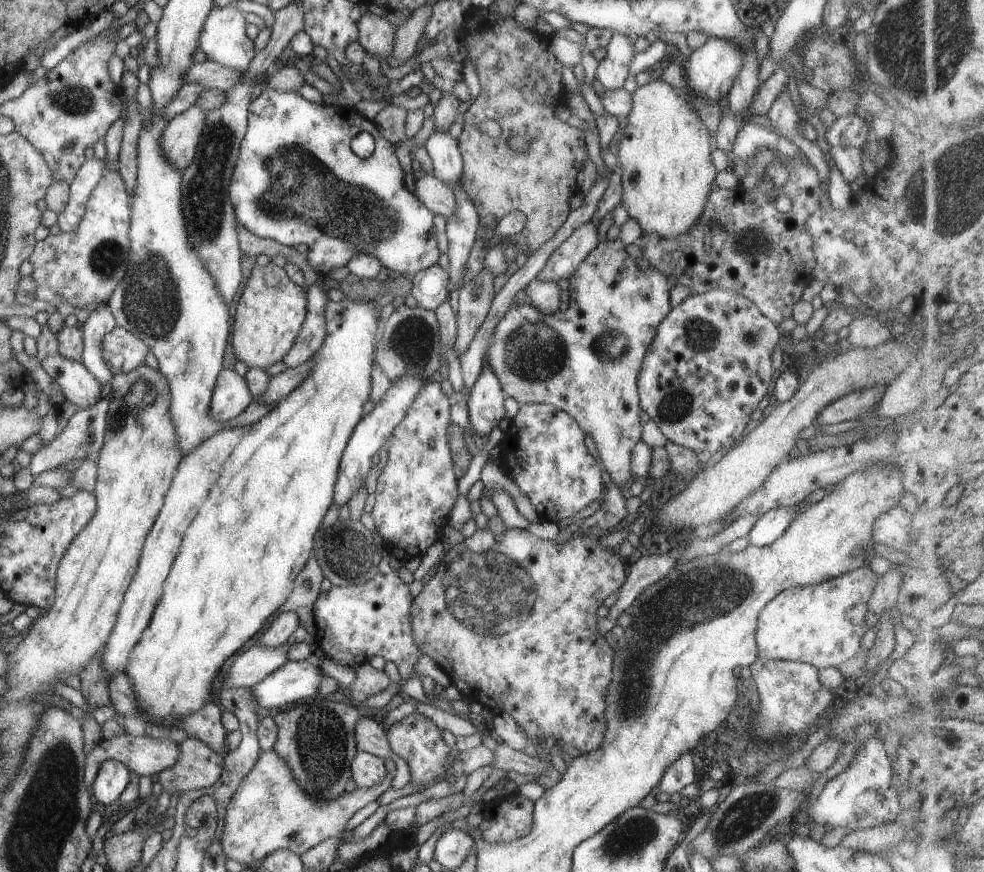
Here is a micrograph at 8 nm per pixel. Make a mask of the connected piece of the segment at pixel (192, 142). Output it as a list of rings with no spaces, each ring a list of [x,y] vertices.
[[[195,104],[175,114],[161,132],[159,148],[163,158],[177,170],[183,170],[195,156],[207,111]]]

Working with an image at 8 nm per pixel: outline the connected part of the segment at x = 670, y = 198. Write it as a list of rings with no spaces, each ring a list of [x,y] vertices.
[[[654,74],[650,82],[637,87],[630,95],[632,106],[616,156],[621,168],[622,193],[619,204],[625,208],[629,218],[637,222],[642,234],[657,234],[659,238],[687,234],[699,218],[711,194],[711,182],[718,173],[709,159],[714,147],[709,130],[683,92],[664,82],[659,75]]]

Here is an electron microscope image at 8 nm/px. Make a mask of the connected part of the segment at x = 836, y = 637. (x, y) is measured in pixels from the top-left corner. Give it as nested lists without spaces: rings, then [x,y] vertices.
[[[863,565],[855,570],[830,578],[825,582],[813,586],[793,586],[776,594],[760,610],[755,626],[755,642],[757,647],[757,660],[782,660],[797,661],[811,664],[816,669],[831,666],[837,668],[845,660],[851,658],[860,649],[861,636],[868,628],[865,625],[865,612],[867,612],[867,600],[873,592],[876,574]]]

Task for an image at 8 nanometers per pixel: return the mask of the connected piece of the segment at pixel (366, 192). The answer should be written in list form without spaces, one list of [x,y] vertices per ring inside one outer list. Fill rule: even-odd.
[[[264,88],[257,96],[256,100],[249,103],[246,122],[246,131],[241,139],[241,144],[237,153],[237,162],[231,171],[229,179],[228,197],[231,201],[236,221],[248,232],[259,238],[270,238],[283,244],[283,246],[299,246],[305,244],[313,250],[313,256],[317,262],[313,262],[313,268],[321,274],[325,274],[335,268],[345,266],[357,254],[368,254],[376,258],[380,265],[391,271],[391,275],[402,272],[403,274],[412,274],[420,270],[429,268],[437,262],[439,250],[435,240],[435,230],[433,229],[433,214],[419,202],[413,193],[407,192],[403,182],[404,172],[399,167],[397,157],[395,156],[395,145],[389,144],[387,140],[379,134],[373,122],[363,118],[354,108],[341,107],[339,105],[313,104],[307,102],[299,96],[298,92],[277,92],[271,88]],[[360,132],[368,132],[374,140],[374,149],[369,157],[361,159],[357,157],[349,147],[349,140],[357,136]]]

